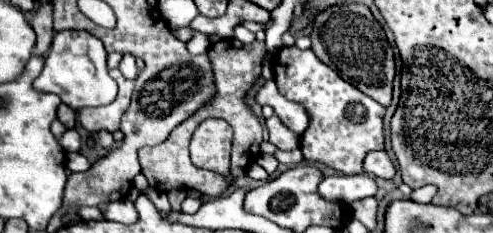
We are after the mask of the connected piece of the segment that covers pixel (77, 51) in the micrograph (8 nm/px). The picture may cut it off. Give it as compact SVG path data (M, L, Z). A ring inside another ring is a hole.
M63 30L57 32L51 44L51 50L45 58L43 72L33 82L41 92L51 92L61 98L73 110L85 106L105 106L117 96L117 82L109 76L107 70L107 52L99 38L85 30Z

